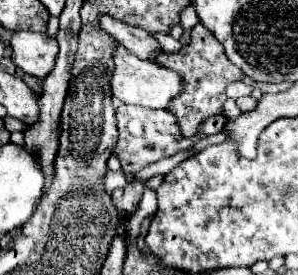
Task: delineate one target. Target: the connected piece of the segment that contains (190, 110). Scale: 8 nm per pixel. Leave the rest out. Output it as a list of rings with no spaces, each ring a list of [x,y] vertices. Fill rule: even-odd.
[[[200,23],[192,29],[192,39],[188,45],[184,45],[178,53],[162,51],[162,57],[154,57],[154,61],[166,65],[166,69],[182,77],[182,93],[178,93],[178,97],[174,99],[176,103],[170,103],[170,111],[178,117],[178,127],[182,129],[184,137],[194,137],[198,125],[204,119],[212,115],[222,115],[226,85],[242,77],[242,71],[228,61],[222,45],[218,45],[218,39]]]

